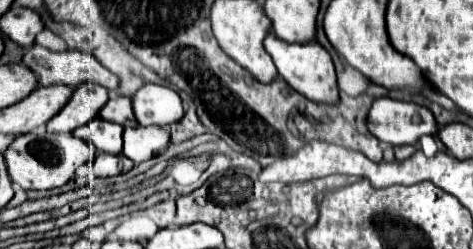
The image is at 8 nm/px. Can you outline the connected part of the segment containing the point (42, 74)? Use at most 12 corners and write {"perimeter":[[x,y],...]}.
{"perimeter":[[85,51],[23,53],[39,85],[85,81],[115,91],[119,79]]}

